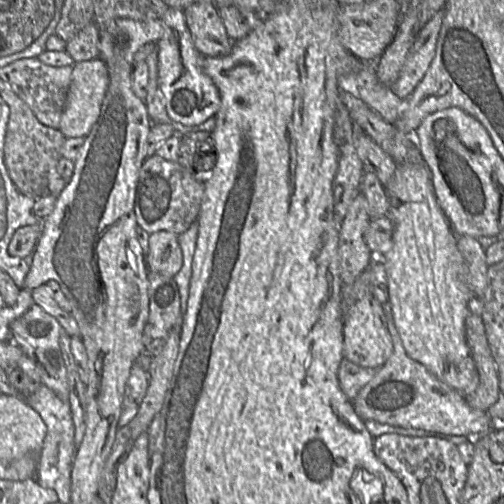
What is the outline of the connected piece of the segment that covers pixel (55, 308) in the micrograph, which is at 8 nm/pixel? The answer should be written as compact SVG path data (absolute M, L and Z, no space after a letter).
M54 281L34 288L32 290L34 304L53 316L70 336L79 337L79 327L75 318L69 312L69 303L65 295L57 289L58 286Z

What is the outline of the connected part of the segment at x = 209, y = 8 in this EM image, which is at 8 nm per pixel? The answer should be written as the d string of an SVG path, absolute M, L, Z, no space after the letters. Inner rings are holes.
M197 2L183 10L195 47L203 56L229 54L233 40L229 37L216 6Z

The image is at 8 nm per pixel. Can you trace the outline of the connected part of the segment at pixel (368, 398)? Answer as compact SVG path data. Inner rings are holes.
M389 300L382 305L393 342L393 352L351 401L356 414L362 420L445 435L476 438L489 433L492 424L485 411L470 406L463 394L439 381L422 364L407 355L393 321Z

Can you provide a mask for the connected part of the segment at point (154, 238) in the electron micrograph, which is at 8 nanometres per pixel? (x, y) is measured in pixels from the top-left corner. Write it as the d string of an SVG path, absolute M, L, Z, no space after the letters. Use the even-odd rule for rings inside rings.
M169 231L151 234L145 262L149 271L174 277L183 265L183 254L178 242L178 235Z

